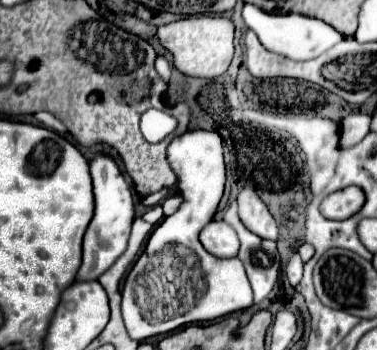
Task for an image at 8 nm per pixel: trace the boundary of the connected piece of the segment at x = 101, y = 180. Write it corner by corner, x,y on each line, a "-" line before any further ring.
97,155
91,161
91,177
95,195
95,215
83,239
83,265
77,273
77,279
97,279
105,269
109,269
115,263
115,259
127,249
131,223
135,219
131,189
111,157

